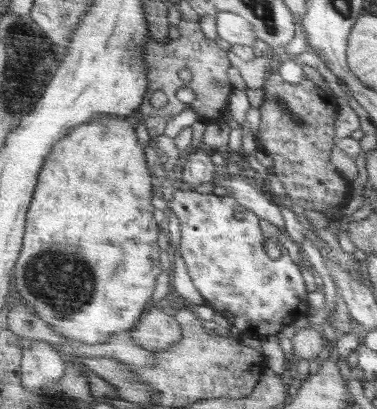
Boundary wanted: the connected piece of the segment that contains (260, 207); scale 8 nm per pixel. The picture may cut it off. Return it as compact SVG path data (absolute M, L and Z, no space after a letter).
M222 150L212 151L212 167L215 167L213 179L217 185L226 189L236 202L246 209L255 212L261 219L267 219L281 231L285 229L285 222L281 214L280 205L269 194L263 193L250 179L238 176L229 176L225 170L227 161Z

